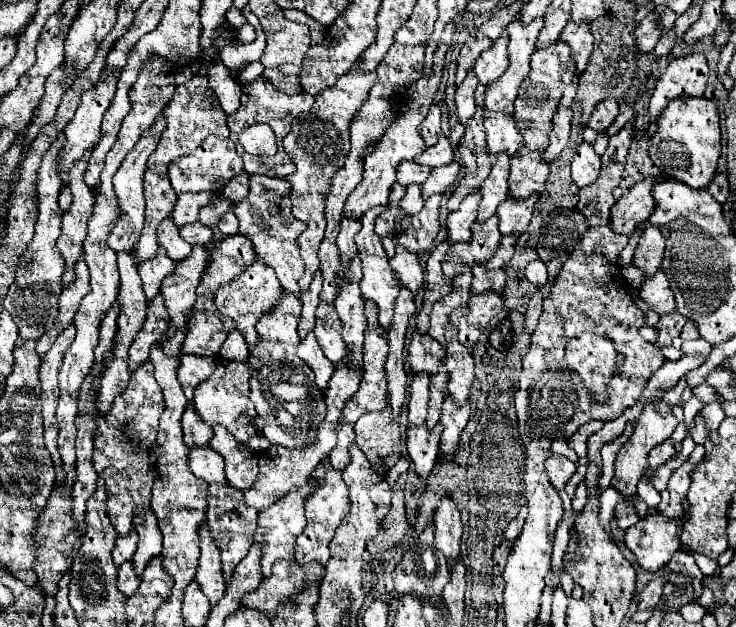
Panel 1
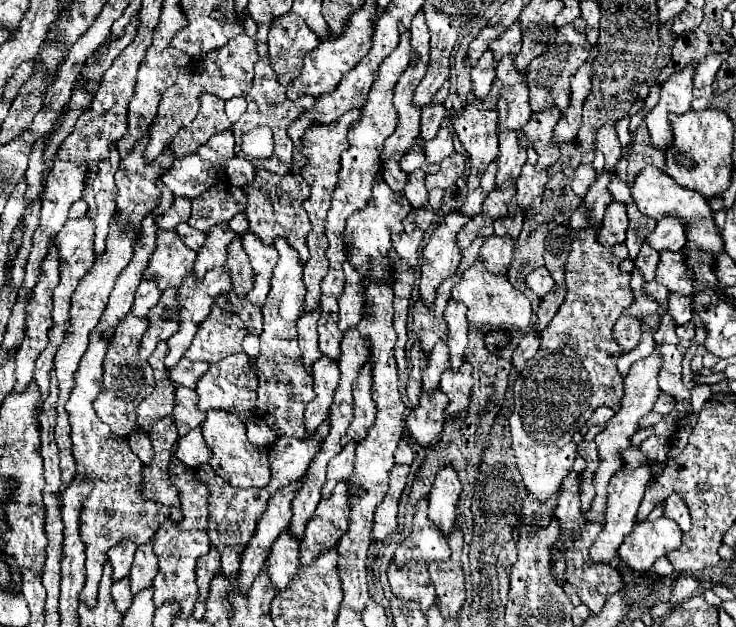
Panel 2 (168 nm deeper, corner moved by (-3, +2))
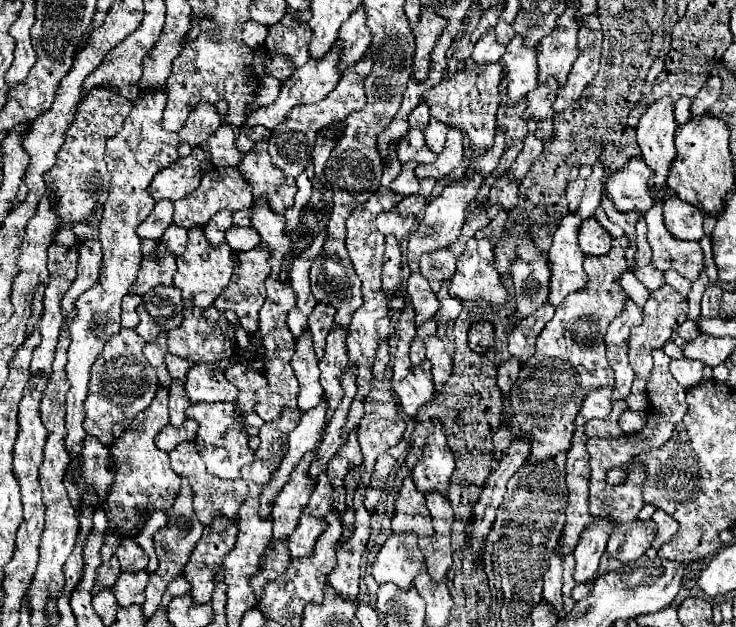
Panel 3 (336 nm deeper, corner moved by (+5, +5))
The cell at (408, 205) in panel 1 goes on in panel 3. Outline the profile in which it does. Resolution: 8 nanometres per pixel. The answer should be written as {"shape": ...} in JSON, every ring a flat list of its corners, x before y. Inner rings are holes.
{"shape":[[415,161,405,163,403,169,401,169,401,173,399,173,399,177,395,177,395,179,391,181,391,191,399,193,399,195,403,195,403,197,415,195,415,193,419,191,419,181,417,181,417,177,415,177,415,167,417,167]]}

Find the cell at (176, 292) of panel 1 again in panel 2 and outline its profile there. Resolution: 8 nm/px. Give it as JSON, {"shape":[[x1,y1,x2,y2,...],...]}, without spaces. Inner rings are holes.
{"shape":[[227,222,211,228,207,232,205,244,201,246,201,250,197,252,197,260,195,260,195,276,203,276,209,268,215,266,223,266,227,260,227,248,231,244,231,240,237,234,229,228]]}

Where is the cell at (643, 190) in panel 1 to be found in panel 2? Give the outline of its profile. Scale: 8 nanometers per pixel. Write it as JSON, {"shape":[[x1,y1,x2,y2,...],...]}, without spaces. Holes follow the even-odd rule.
{"shape":[[611,202,611,206,607,206,603,222,597,230,597,242,603,246,615,246,625,242,625,230,627,230,627,210,625,204,619,202]]}

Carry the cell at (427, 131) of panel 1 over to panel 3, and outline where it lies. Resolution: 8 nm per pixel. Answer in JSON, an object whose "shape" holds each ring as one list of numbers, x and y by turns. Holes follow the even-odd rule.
{"shape":[[421,101,409,115,409,127,423,131,427,125,429,125,429,107,425,101]]}

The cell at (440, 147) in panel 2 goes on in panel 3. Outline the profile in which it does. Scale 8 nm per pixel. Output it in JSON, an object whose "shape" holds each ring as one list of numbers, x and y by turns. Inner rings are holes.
{"shape":[[431,117,427,129,425,129,425,141,427,141,427,147,431,147,433,153,441,153,443,147,445,147,445,135,447,135,447,127,443,123,439,123,437,119]]}

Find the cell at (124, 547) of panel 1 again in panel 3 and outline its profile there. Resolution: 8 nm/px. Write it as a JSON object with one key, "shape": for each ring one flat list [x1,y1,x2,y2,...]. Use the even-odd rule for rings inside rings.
{"shape":[[113,555,107,563,103,563,99,569,97,569,97,581,95,581,95,587,93,587,93,595,99,593,101,589,107,589,107,587,113,587,117,577,121,573,121,565,117,561,117,557]]}

